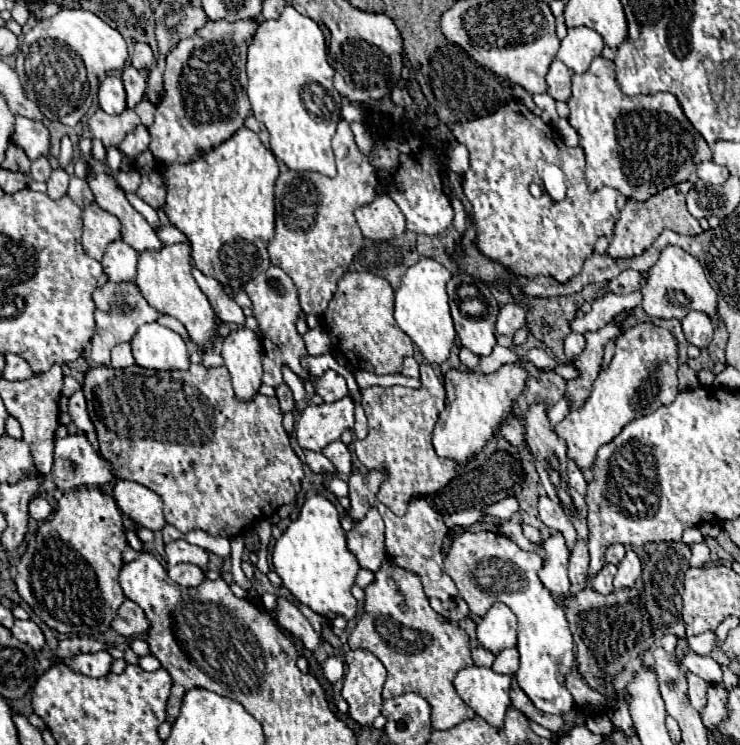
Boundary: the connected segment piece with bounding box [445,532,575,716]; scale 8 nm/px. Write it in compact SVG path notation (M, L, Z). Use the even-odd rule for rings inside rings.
M463 532L453 540L449 554L445 556L445 572L455 582L459 596L469 604L473 616L481 616L495 600L513 610L519 620L516 648L521 654L521 664L515 674L517 684L541 712L561 716L575 706L575 700L565 686L565 678L575 666L575 646L563 608L553 600L537 576L541 564L543 560L539 554L525 552L509 538L495 532Z

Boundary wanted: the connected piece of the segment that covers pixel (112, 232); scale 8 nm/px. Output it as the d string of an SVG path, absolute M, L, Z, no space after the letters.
M95 202L89 204L83 210L83 236L81 236L81 244L83 244L85 252L91 258L101 260L107 244L121 236L119 230L121 230L119 220L113 214L101 210Z

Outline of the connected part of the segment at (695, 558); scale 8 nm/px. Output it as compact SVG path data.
M705 542L691 544L691 566L705 566L709 562L709 548Z

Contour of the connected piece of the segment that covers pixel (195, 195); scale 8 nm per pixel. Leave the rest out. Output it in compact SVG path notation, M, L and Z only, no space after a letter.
M245 126L193 162L163 166L167 188L163 212L189 238L197 270L221 284L243 288L255 274L269 268L267 242L275 232L273 188L277 176L279 164L273 152Z

